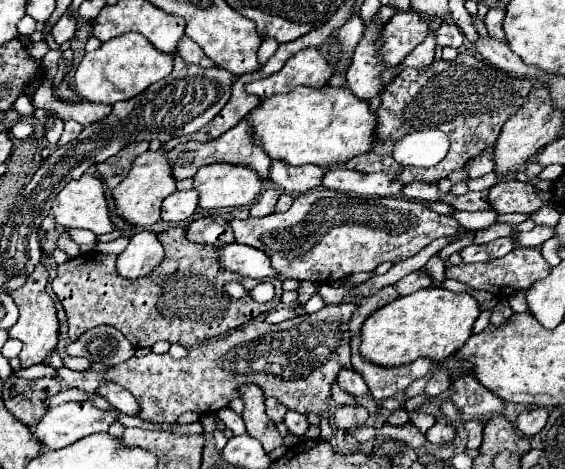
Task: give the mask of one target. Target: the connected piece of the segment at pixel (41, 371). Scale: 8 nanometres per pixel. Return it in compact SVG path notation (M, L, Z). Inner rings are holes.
M44 363L34 365L34 367L28 367L28 369L20 369L20 371L16 371L16 375L18 375L18 377L24 377L24 379L34 379L34 377L54 377L54 379L62 381L62 379L56 375L56 369L50 367L50 365L44 365Z

